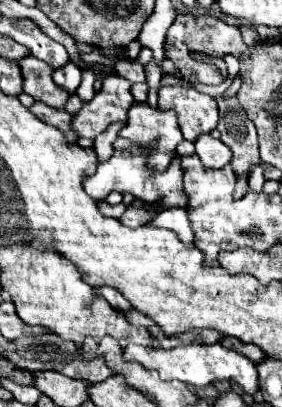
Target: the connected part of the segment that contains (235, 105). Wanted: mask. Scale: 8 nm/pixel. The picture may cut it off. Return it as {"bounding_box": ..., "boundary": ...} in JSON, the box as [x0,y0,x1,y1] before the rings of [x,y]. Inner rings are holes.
{"bounding_box":[217,96,261,200],"boundary":[[[219,96],[219,112],[221,116],[219,116],[217,130],[221,132],[221,142],[229,146],[229,150],[233,152],[231,168],[239,176],[239,184],[235,186],[235,192],[233,192],[237,200],[249,192],[247,178],[253,166],[261,162],[259,150],[257,150],[257,132],[235,96],[233,98]]]}

